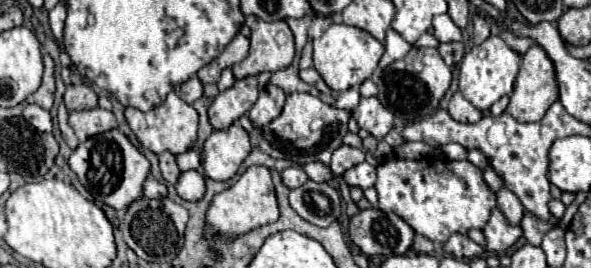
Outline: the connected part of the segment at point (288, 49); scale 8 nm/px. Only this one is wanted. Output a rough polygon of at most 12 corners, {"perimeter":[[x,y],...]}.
{"perimeter":[[247,16],[251,50],[235,78],[287,68],[295,56],[285,20]]}

